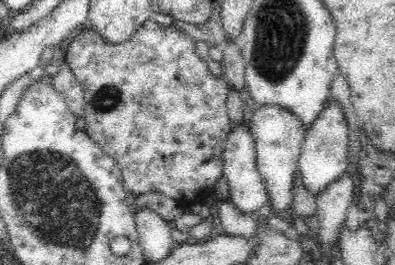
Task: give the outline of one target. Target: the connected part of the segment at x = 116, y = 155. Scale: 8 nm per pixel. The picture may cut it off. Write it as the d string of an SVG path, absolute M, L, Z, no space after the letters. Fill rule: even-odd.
M152 20L145 21L137 33L133 37L129 38L123 43L113 45L101 38L99 33L95 31L86 30L83 28L81 33L71 39L69 45L67 45L66 52L64 54L64 61L69 66L69 69L74 73L77 81L81 84L81 88L84 92L84 115L85 118L85 131L88 136L96 141L101 149L109 154L121 168L121 177L124 183L124 187L130 193L131 196L138 196L143 193L152 191L153 193L162 193L167 197L171 197L176 201L192 201L197 203L203 201L205 198L209 198L215 192L215 184L224 175L223 169L223 143L225 143L225 137L231 133L233 129L232 122L227 116L226 102L228 98L227 84L211 74L208 64L201 59L199 54L195 52L195 41L188 34L183 31L177 31L175 27L164 27L159 23L154 23Z

